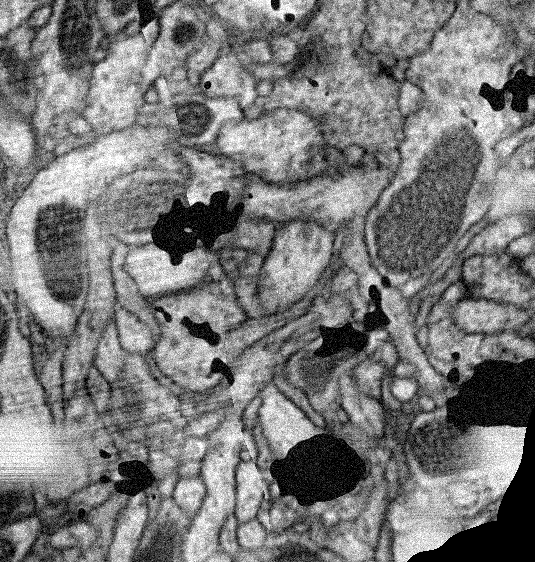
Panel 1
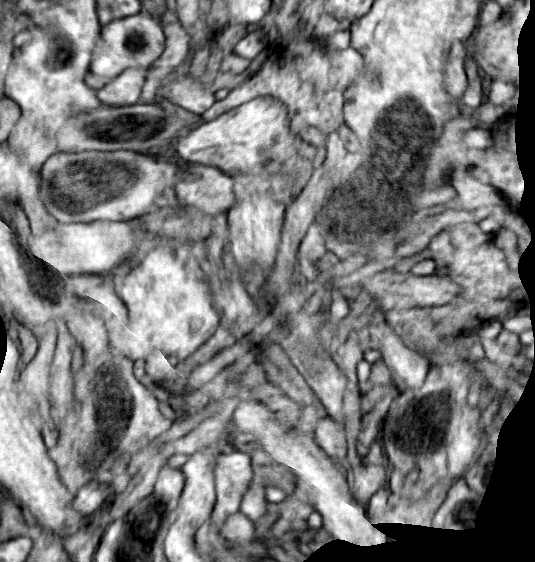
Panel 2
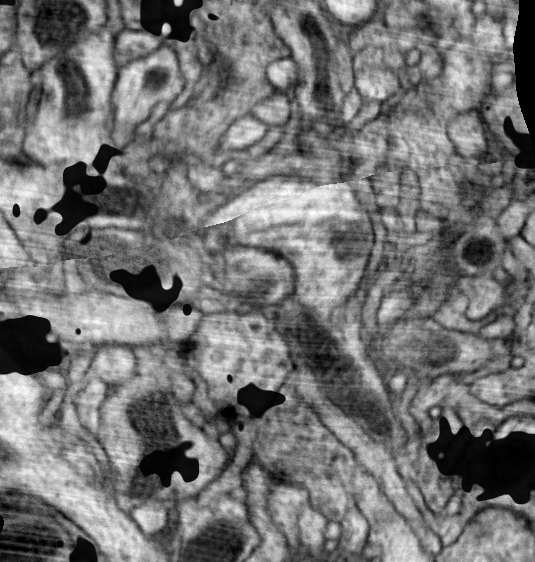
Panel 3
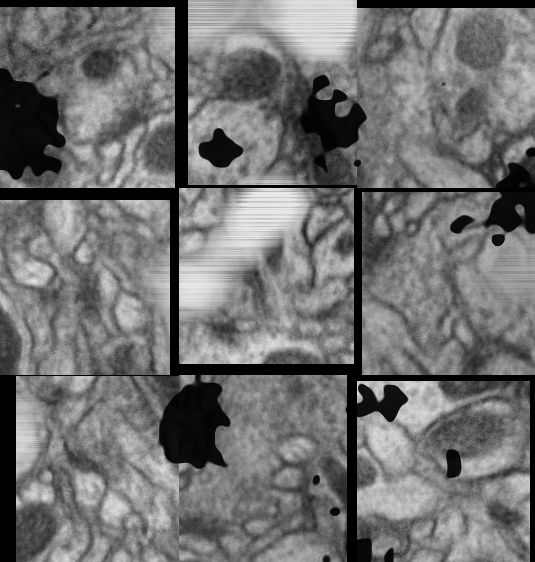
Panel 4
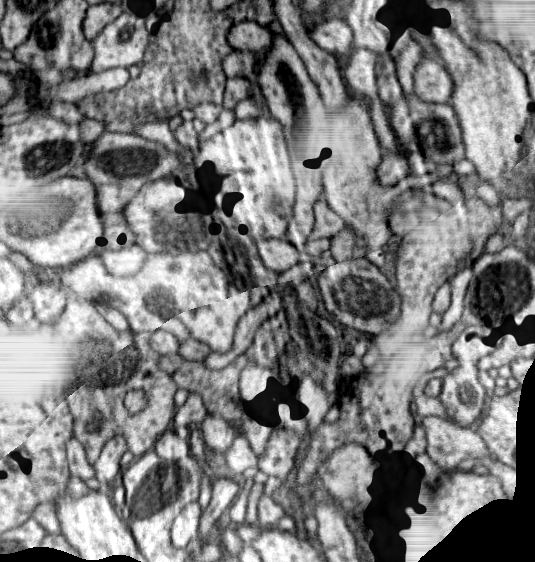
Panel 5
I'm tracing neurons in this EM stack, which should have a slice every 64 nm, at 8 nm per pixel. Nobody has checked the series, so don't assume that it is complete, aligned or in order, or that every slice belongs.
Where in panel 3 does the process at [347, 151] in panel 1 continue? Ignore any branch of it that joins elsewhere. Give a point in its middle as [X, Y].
[390, 217]

